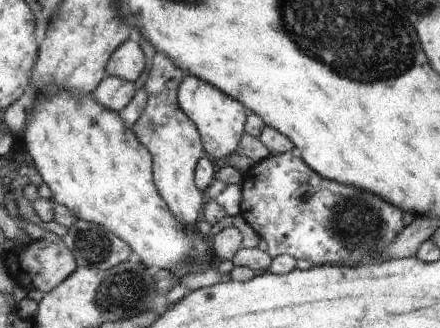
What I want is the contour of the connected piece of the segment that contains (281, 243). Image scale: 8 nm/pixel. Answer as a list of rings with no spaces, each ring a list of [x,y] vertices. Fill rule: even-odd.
[[[296,150],[279,154],[278,156],[267,156],[263,158],[263,162],[251,166],[247,172],[243,173],[243,182],[240,185],[241,188],[241,204],[240,215],[246,224],[260,237],[265,240],[267,246],[267,253],[272,259],[277,256],[287,255],[293,256],[295,259],[304,259],[308,261],[311,266],[357,266],[357,264],[374,264],[384,259],[381,254],[385,254],[386,250],[390,248],[390,245],[398,238],[404,229],[403,214],[401,214],[401,208],[394,206],[391,202],[386,202],[385,199],[379,198],[377,194],[373,192],[363,190],[357,186],[350,186],[333,180],[323,178],[317,171],[311,170],[309,164],[303,160]]]

